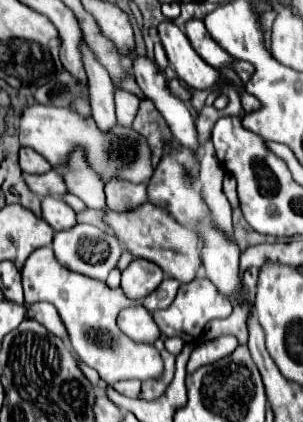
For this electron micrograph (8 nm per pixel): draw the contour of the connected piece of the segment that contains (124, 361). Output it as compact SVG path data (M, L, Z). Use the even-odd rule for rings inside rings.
M52 247L36 249L22 269L22 283L24 283L24 301L30 305L34 301L48 301L58 309L58 315L70 335L72 347L76 355L108 383L114 385L124 379L138 379L146 381L150 377L158 377L163 373L164 365L159 351L153 345L138 343L128 339L116 323L118 313L132 305L142 305L142 301L128 299L120 287L112 289L104 281L90 279L86 275L68 271L62 267Z

